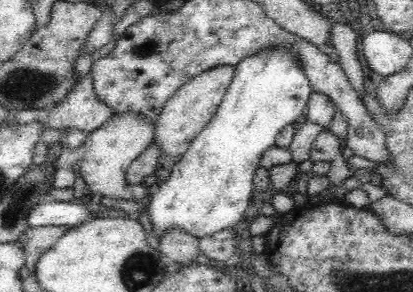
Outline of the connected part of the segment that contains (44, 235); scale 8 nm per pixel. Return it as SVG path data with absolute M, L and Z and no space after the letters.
M77 225L45 226L36 228L27 228L25 233L18 239L18 245L24 247L25 269L33 274L35 263L41 253L49 249L67 230Z

